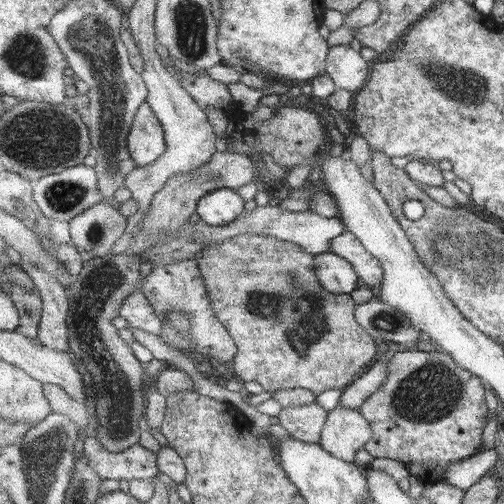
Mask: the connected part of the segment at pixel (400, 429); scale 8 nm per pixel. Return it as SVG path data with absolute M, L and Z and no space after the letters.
M397 348L389 354L389 376L375 394L365 400L359 409L373 429L371 440L365 449L377 458L391 458L403 462L409 472L425 485L443 482L453 462L461 462L483 451L483 430L487 426L487 402L484 380L457 364L451 354L421 352Z

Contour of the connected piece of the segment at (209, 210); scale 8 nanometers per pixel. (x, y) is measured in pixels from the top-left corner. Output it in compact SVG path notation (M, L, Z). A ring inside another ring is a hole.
M223 187L201 198L198 215L207 225L231 225L245 213L245 199L236 189Z

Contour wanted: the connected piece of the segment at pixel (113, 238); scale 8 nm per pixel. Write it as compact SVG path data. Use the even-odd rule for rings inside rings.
M99 202L70 221L71 244L88 252L88 256L85 256L85 259L102 257L113 252L115 242L125 234L127 228L128 219L119 209L115 210L113 206L105 204L105 202Z

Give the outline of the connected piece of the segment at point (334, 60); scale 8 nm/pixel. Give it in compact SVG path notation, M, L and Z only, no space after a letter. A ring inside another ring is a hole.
M349 45L330 47L327 75L336 85L351 93L361 91L369 80L369 61Z

